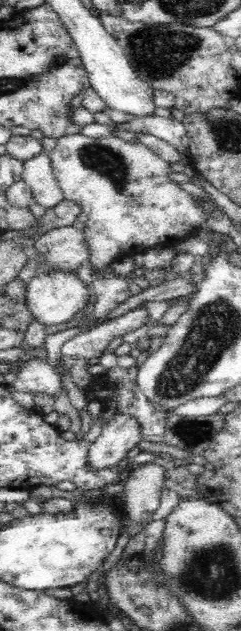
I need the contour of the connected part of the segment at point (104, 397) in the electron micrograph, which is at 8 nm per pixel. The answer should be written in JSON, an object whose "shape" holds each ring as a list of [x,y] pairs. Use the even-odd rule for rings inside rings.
{"shape":[[[115,366],[107,370],[105,374],[91,377],[88,385],[84,388],[86,400],[93,400],[103,404],[106,407],[111,404],[115,406],[116,412],[129,413],[134,415],[141,423],[142,438],[147,441],[163,441],[166,433],[166,418],[168,411],[154,405],[136,386],[136,373],[138,367],[131,366],[129,369]]]}

